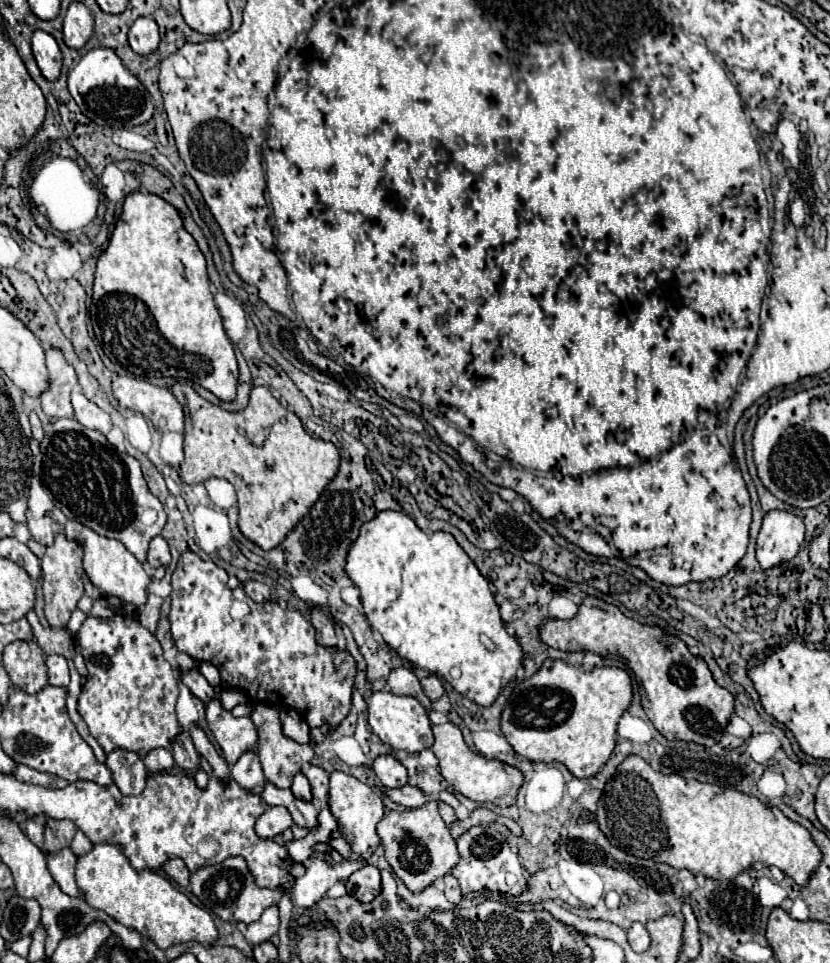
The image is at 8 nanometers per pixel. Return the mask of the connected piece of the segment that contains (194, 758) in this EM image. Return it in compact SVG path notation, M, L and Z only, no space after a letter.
M182 732L176 740L174 740L174 750L172 750L172 756L174 756L174 762L184 768L186 772L192 772L192 770L198 770L200 768L200 756L190 740L190 734L188 732Z

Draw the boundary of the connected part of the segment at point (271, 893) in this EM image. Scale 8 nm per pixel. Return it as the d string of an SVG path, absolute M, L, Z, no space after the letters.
M230 856L216 866L198 868L196 872L190 874L190 890L206 910L212 910L216 916L220 916L224 922L230 922L230 924L256 922L262 916L262 912L268 906L276 904L282 896L280 890L256 886L256 882L252 880L252 874L246 868L246 860L242 856Z

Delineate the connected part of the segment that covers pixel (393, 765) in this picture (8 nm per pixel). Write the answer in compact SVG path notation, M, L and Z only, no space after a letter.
M390 754L378 756L372 764L372 770L386 788L402 788L408 782L406 768Z

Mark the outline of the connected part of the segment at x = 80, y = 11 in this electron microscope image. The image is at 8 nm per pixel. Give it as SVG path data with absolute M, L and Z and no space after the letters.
M72 2L64 16L64 42L70 48L82 48L94 34L94 18L80 2Z

